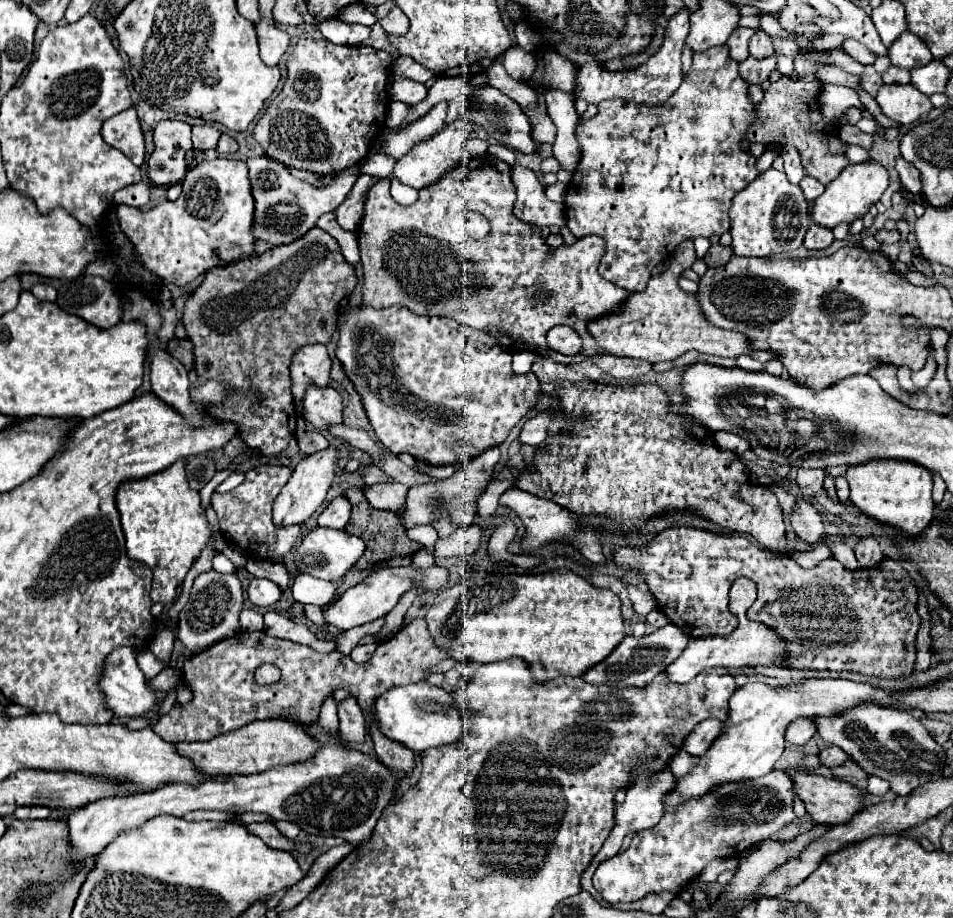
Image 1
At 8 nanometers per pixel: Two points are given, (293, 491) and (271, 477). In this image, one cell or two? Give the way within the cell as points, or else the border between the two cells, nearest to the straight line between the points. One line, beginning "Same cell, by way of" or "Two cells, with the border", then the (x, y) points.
Two cells, with the border (292, 470), (289, 481), (281, 489), (273, 503), (273, 525), (275, 527), (290, 527), (304, 524)

